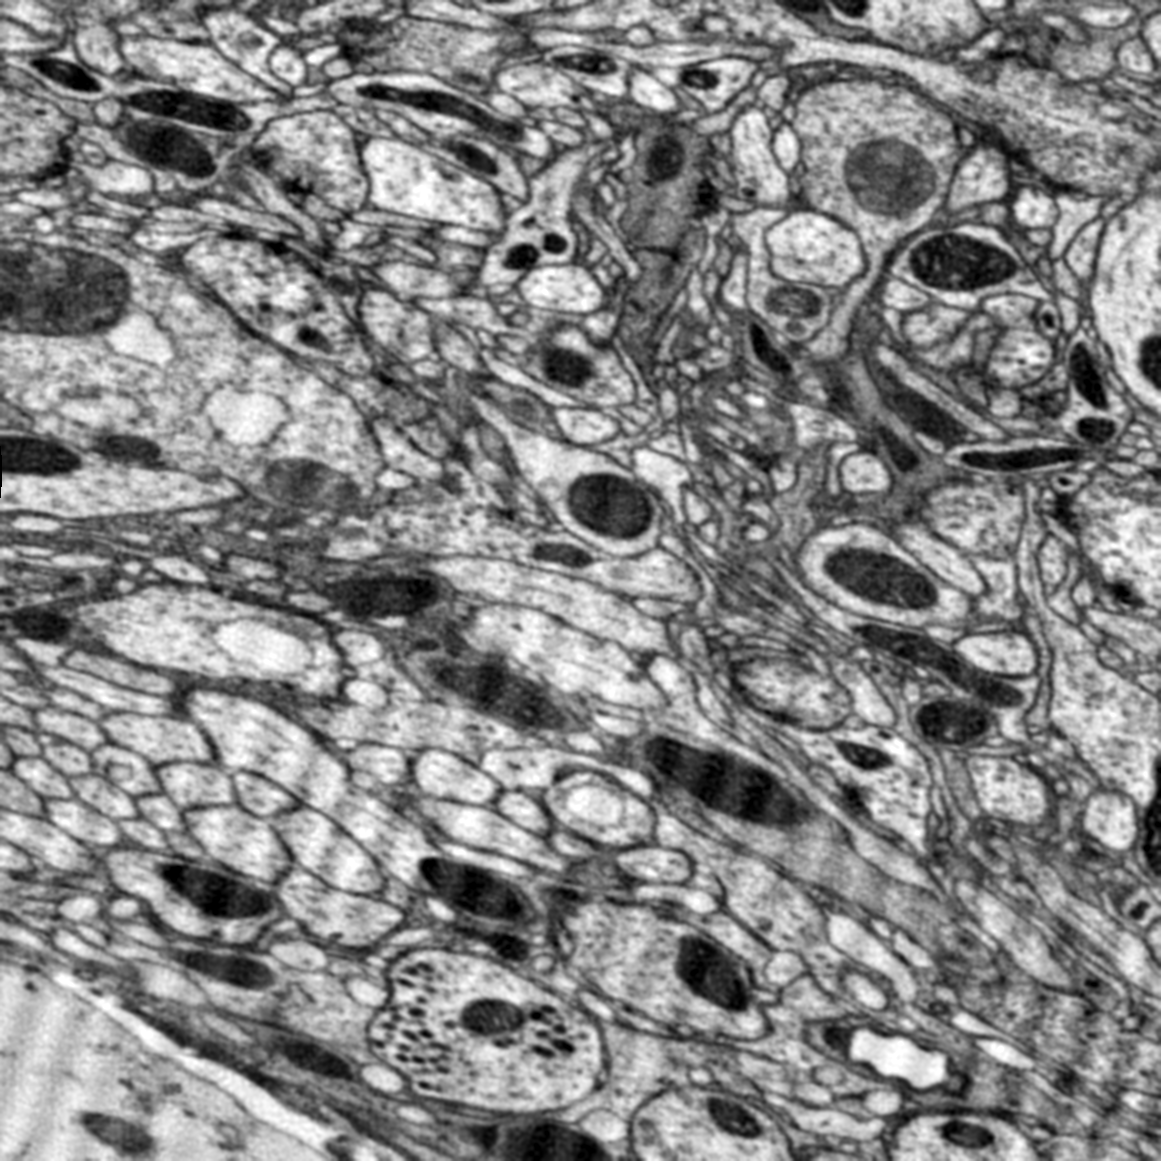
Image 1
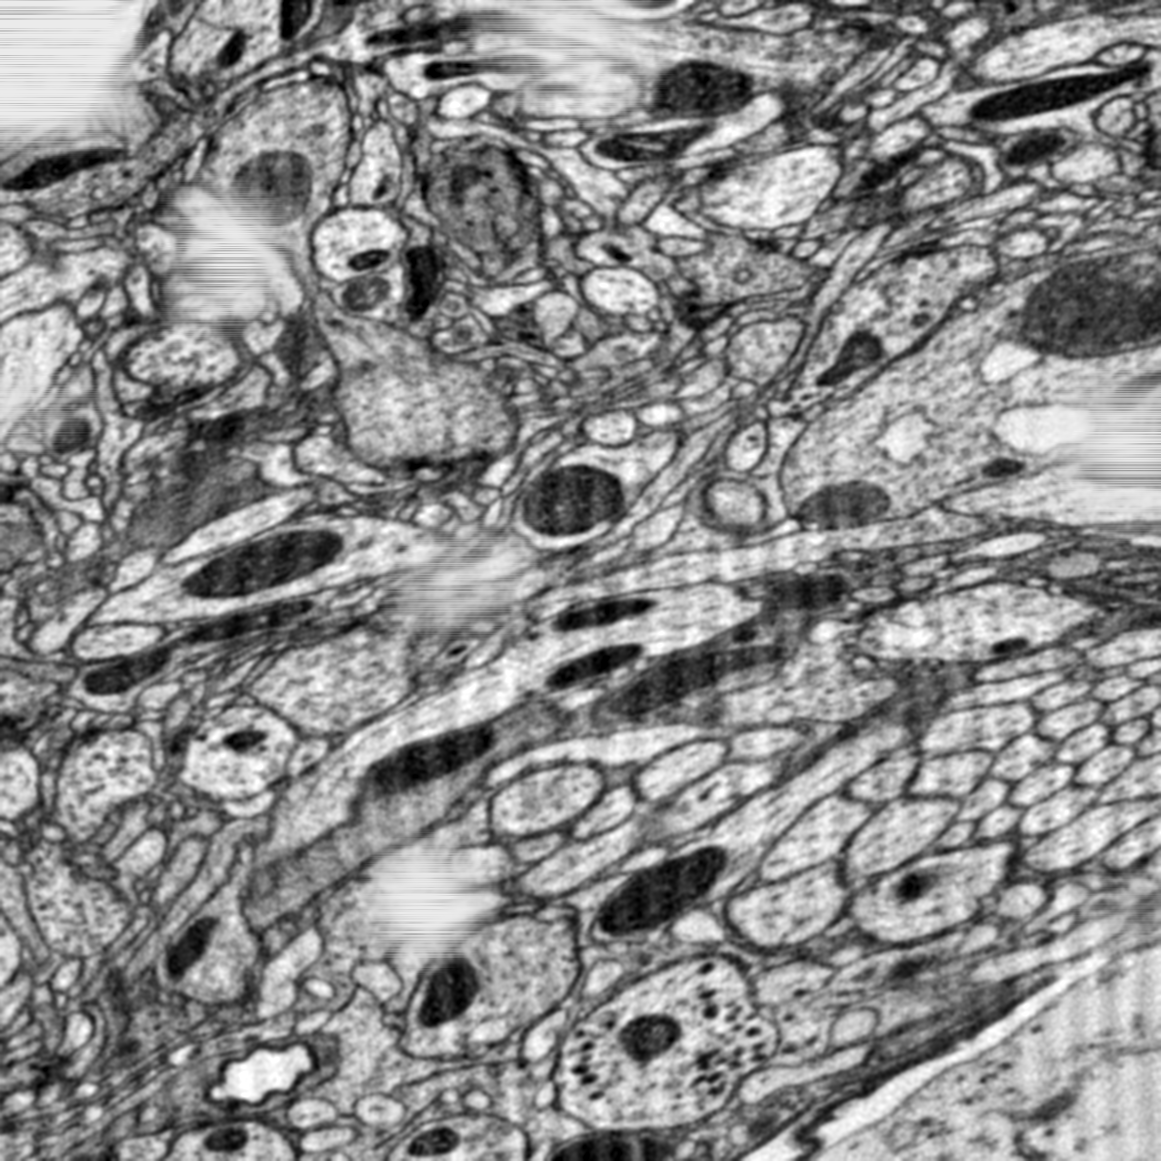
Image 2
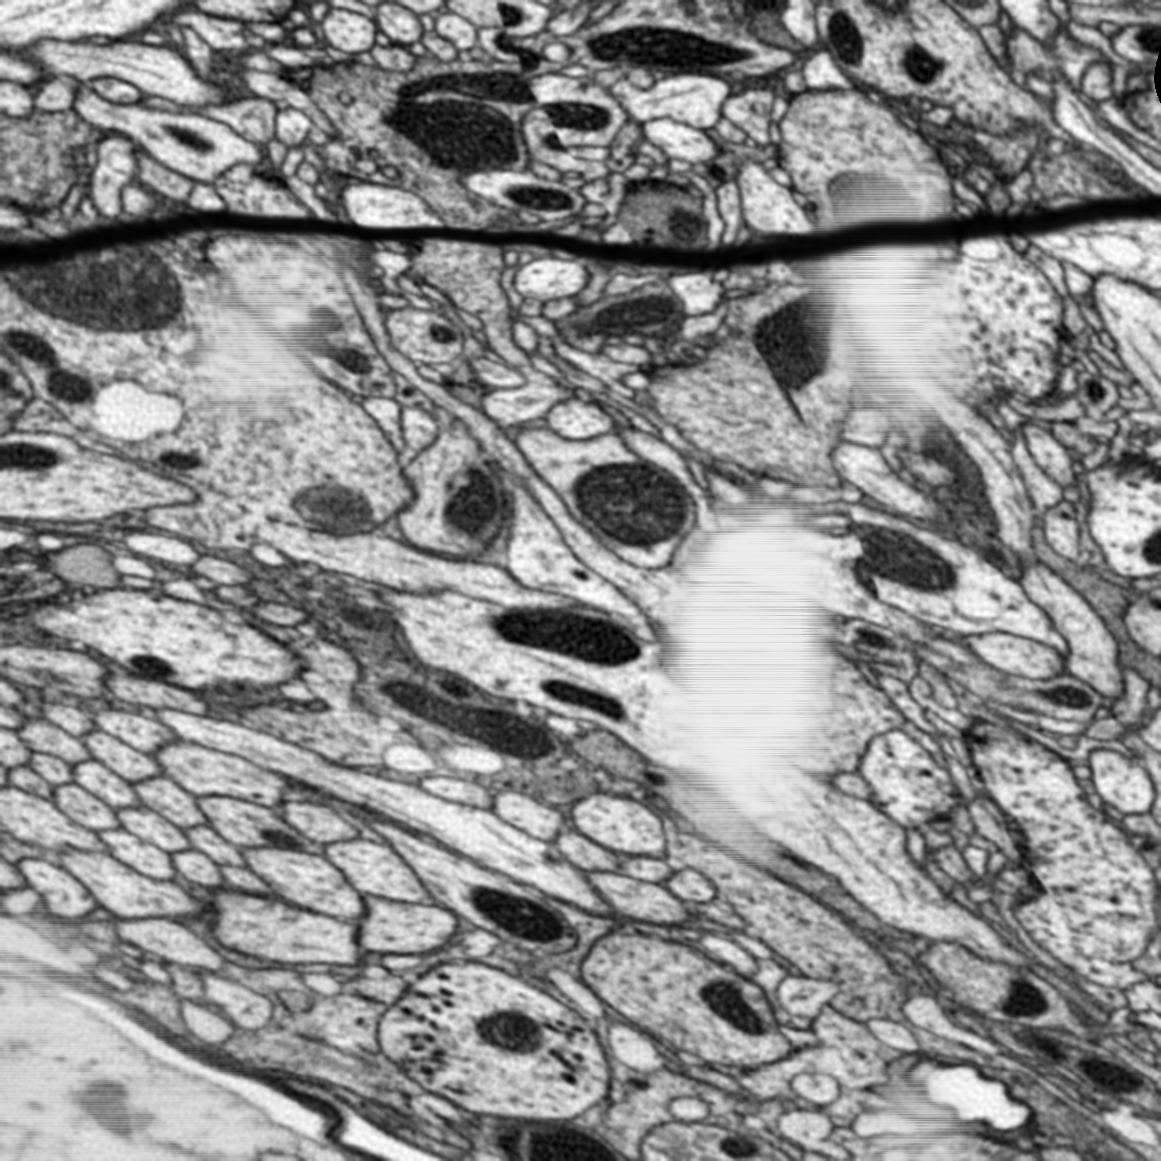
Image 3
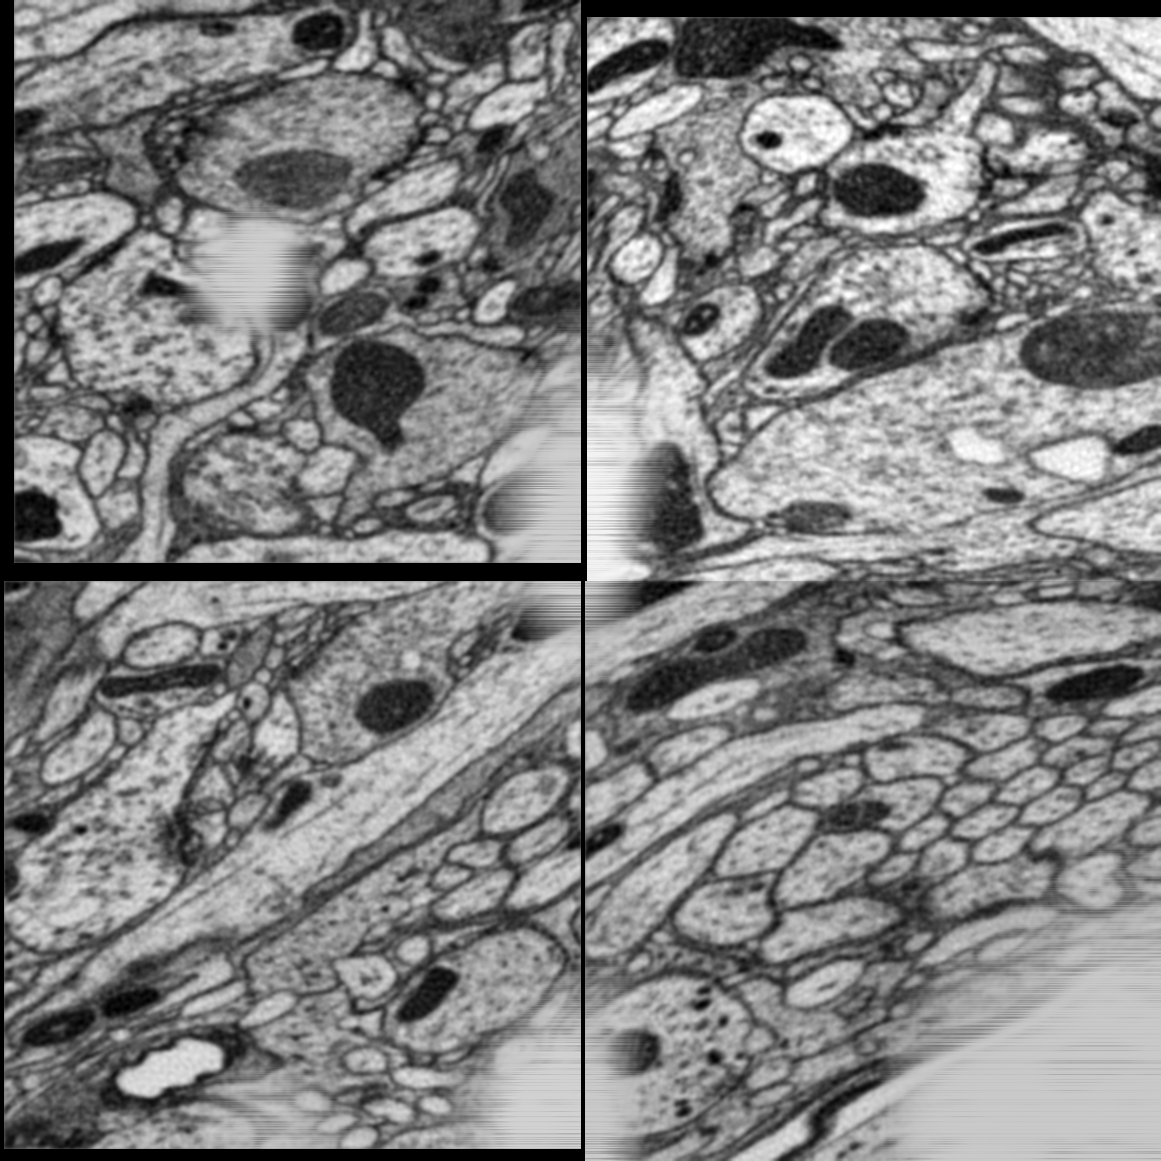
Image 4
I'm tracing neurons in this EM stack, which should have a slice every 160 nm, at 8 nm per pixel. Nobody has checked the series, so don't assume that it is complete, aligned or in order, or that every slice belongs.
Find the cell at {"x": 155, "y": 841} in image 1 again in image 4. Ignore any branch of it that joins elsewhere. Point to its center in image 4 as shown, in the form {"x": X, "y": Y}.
{"x": 942, "y": 857}

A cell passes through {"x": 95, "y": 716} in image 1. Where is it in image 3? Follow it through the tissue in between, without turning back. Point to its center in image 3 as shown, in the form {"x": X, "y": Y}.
{"x": 135, "y": 731}

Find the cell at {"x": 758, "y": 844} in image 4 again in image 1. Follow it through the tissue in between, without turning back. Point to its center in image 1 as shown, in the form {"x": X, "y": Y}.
{"x": 315, "y": 842}

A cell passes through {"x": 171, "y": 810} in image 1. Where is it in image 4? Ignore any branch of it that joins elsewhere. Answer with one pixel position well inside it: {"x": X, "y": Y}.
{"x": 916, "y": 839}

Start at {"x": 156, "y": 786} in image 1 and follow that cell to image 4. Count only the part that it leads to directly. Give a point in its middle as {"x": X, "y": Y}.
{"x": 971, "y": 793}

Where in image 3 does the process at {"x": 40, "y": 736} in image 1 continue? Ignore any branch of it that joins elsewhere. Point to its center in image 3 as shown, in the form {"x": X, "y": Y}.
{"x": 93, "y": 776}

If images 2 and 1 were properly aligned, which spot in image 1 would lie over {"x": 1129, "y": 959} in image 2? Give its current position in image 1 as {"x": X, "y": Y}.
{"x": 25, "y": 973}

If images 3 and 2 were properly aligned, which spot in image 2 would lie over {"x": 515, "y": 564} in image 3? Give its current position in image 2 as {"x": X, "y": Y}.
{"x": 670, "y": 552}

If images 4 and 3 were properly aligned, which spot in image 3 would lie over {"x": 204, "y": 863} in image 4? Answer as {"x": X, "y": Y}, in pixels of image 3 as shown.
{"x": 985, "y": 899}

